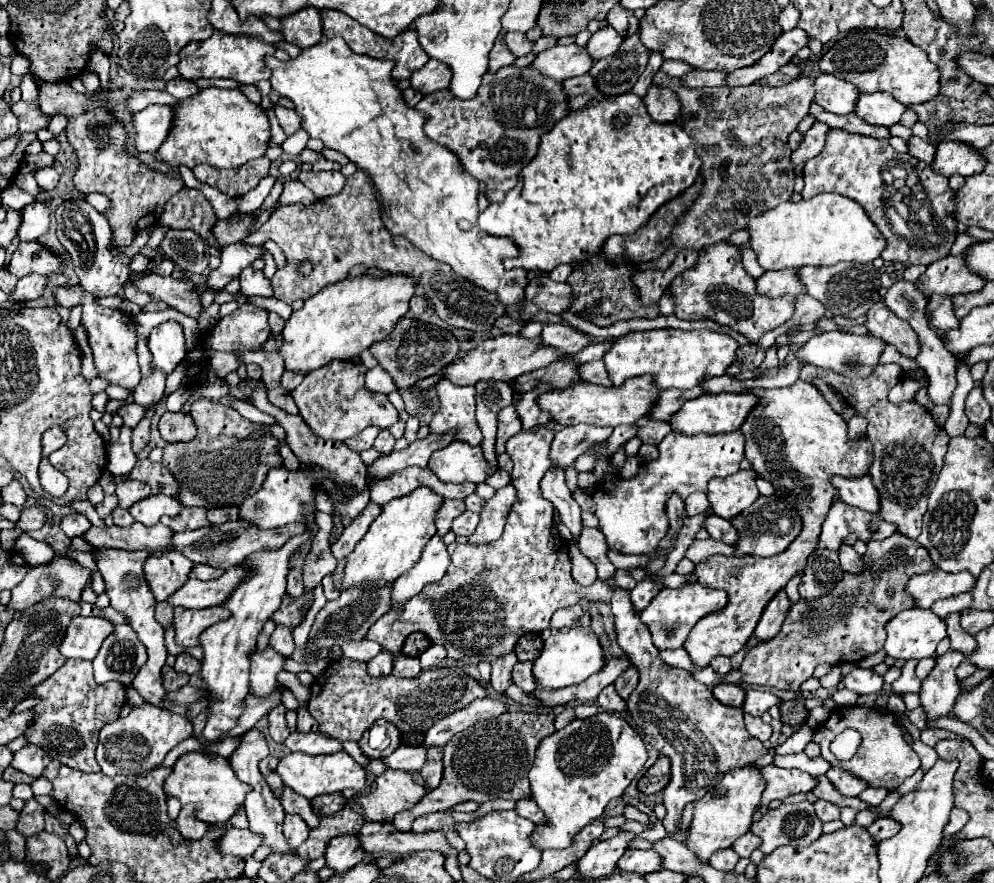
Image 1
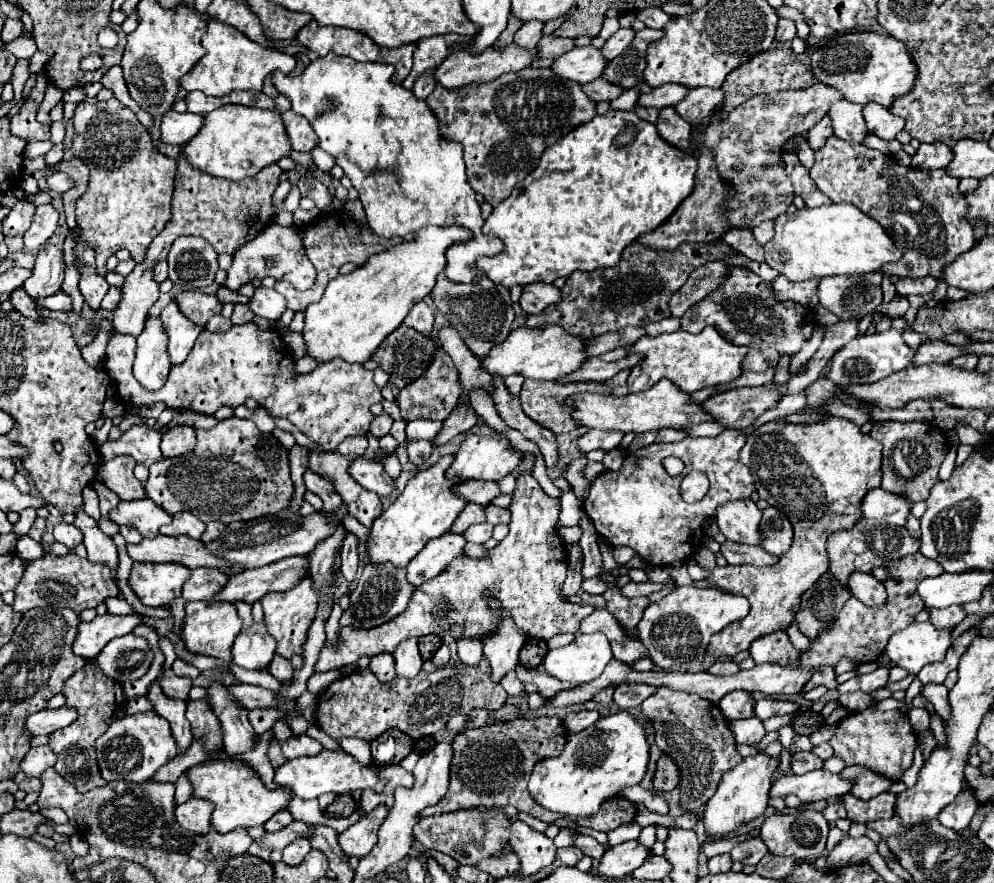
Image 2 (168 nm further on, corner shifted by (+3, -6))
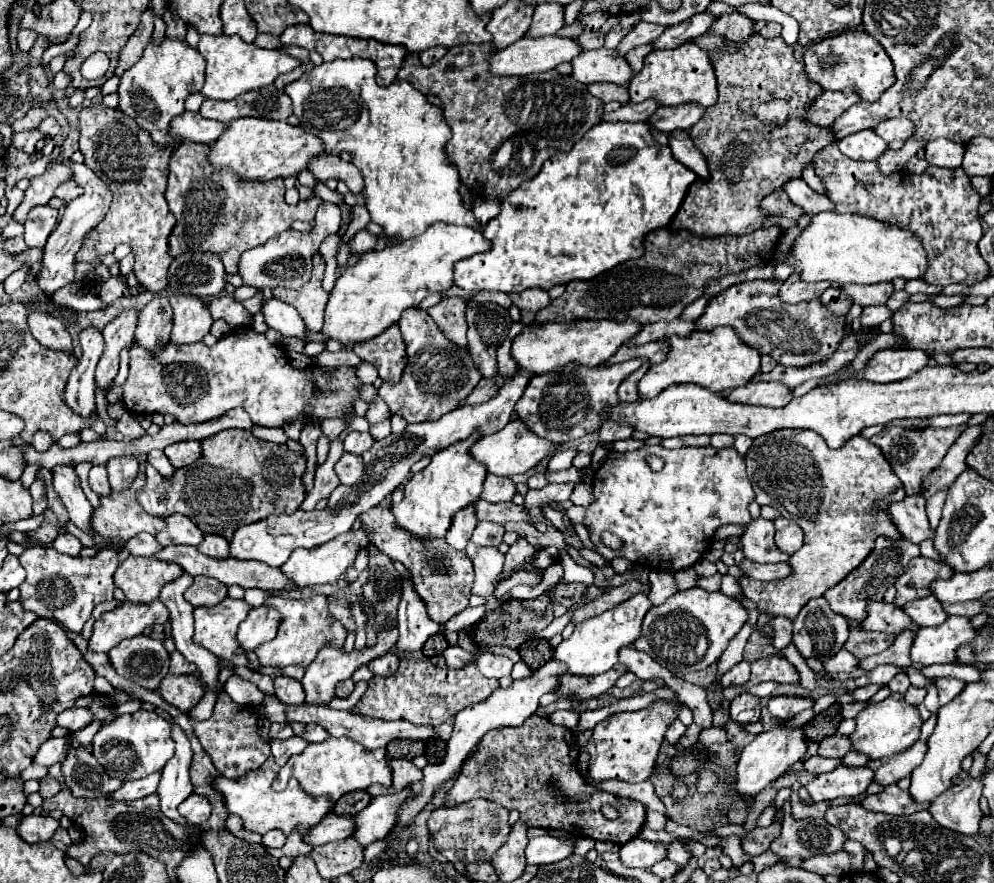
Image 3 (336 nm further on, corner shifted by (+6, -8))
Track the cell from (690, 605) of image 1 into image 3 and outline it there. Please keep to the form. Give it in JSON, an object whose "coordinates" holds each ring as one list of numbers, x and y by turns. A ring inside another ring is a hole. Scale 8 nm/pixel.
{"coordinates":[[698,587,686,589,674,593,664,605,652,607,646,613,642,619,642,635,634,647,646,651,654,661,662,663,662,667,672,673,700,671,724,653,728,641,742,629,746,619,748,611,736,599,720,591,708,593]]}

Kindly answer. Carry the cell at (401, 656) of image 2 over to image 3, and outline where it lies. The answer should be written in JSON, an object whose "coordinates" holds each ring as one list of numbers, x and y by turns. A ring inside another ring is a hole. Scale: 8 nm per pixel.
{"coordinates":[[404,581,402,601,398,607,398,631,400,631,396,643,398,655,418,653,426,643,426,639,440,631,440,625,428,617,422,599,408,581]]}

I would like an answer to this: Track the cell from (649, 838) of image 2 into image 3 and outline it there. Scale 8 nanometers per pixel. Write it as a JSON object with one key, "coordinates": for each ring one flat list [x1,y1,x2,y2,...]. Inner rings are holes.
{"coordinates":[[647,811,646,823,645,825,653,830,660,831,665,828,666,824,666,816,662,815,662,813,658,813,656,811]]}

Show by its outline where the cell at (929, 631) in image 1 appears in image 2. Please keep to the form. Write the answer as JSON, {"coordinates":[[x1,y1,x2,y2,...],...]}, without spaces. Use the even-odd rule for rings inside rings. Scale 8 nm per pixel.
{"coordinates":[[911,623,909,629,895,633,885,649,887,657,899,667,917,675,925,665,943,661,953,629,937,629,927,623]]}

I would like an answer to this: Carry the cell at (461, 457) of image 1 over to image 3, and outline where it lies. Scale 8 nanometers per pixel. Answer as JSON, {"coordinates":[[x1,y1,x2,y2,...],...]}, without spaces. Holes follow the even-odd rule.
{"coordinates":[[510,421,504,429,500,429,494,435,482,437,478,439,472,447,470,447,470,455,482,463,486,467,488,473,498,475,498,477,512,477,518,473,526,473,528,469,532,469,538,461,542,461,556,445,550,443,548,439,542,439,538,435,534,435,522,421]]}

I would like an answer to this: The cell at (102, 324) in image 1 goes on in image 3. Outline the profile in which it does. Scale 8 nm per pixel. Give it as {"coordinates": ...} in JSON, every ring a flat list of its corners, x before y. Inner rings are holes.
{"coordinates":[[250,327,238,329,236,333,228,333,226,337,218,339,218,343,212,347,198,341,176,349,172,343,168,343,166,349,158,353,158,357,150,357,142,347,134,345,128,353,130,373,124,383,122,401,130,413,142,415,172,413,182,423,204,423,218,419,220,415,234,407,242,407,244,411,248,411,250,419,256,425,264,427,284,427,286,423,292,423,300,415,304,415,314,421,340,419,348,429,350,427,348,413,354,413,354,401,360,399,362,381,356,377,356,367,310,365,306,369,296,369,290,365,286,351,280,345,270,343,262,333,256,333]]}

